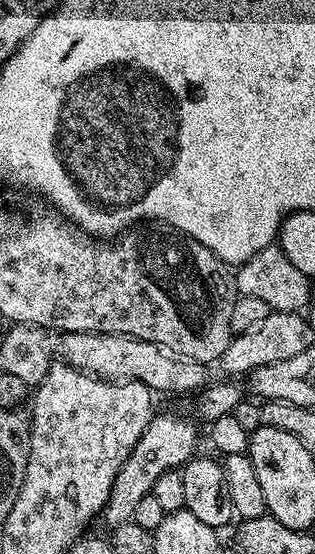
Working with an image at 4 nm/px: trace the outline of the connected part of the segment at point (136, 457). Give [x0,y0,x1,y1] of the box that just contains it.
[103,414,198,528]

